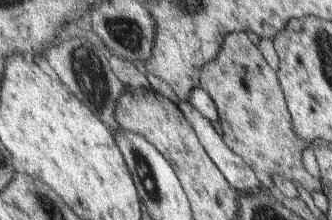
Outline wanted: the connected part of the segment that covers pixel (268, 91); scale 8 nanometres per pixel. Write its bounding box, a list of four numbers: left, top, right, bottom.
[200,31,315,188]

